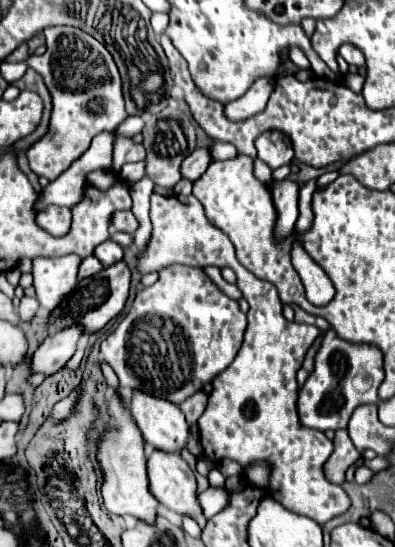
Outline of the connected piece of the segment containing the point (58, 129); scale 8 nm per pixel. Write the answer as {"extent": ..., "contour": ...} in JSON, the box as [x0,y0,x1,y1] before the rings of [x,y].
{"extent":[25,27,127,181],"contour":[[[47,27],[45,39],[47,51],[41,57],[31,55],[25,63],[43,77],[53,109],[47,133],[27,149],[26,157],[33,173],[53,181],[81,157],[97,133],[113,131],[127,113],[115,61],[97,39],[77,27]]]}

